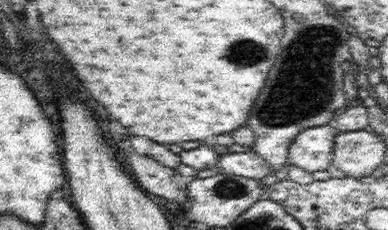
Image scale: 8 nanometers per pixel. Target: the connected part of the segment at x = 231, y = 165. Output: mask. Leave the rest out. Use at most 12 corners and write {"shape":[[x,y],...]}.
{"shape":[[253,148],[221,155],[219,173],[259,179],[269,163]]}

